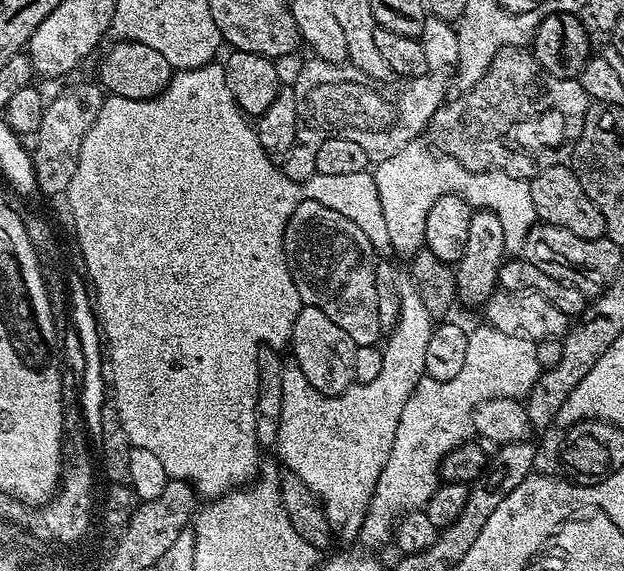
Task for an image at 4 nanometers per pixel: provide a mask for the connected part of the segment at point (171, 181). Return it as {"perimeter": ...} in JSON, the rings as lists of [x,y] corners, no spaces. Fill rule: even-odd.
{"perimeter":[[[214,61],[190,71],[177,71],[169,80],[168,88],[152,99],[124,99],[118,95],[109,95],[102,102],[99,117],[95,117],[87,137],[83,137],[79,165],[75,169],[75,177],[71,177],[67,200],[69,199],[69,211],[73,214],[73,227],[77,230],[77,243],[81,246],[81,259],[85,262],[85,271],[93,282],[94,293],[97,294],[97,315],[101,318],[102,327],[100,330],[108,341],[107,358],[111,361],[115,381],[111,394],[118,406],[119,421],[122,422],[123,432],[129,438],[130,444],[151,449],[151,453],[159,457],[163,469],[167,469],[170,479],[188,481],[198,496],[206,495],[209,499],[227,494],[232,487],[247,482],[256,473],[257,451],[259,452],[255,433],[257,353],[259,345],[272,345],[281,349],[284,343],[286,346],[292,340],[295,317],[299,317],[303,306],[299,289],[293,280],[290,256],[289,259],[285,256],[285,230],[289,224],[289,215],[295,213],[295,209],[304,199],[319,201],[343,213],[343,217],[355,221],[355,225],[359,225],[359,229],[367,233],[373,248],[389,255],[394,247],[405,261],[409,261],[425,247],[425,222],[433,202],[444,195],[458,195],[474,209],[495,213],[495,217],[499,217],[499,222],[503,225],[506,252],[520,252],[524,248],[529,230],[538,222],[529,183],[524,178],[514,178],[503,171],[466,171],[452,157],[433,151],[428,151],[421,141],[414,141],[406,150],[395,153],[395,157],[382,158],[377,167],[377,183],[369,176],[370,172],[364,170],[359,173],[343,173],[339,177],[316,174],[313,178],[306,179],[302,186],[299,183],[290,183],[284,170],[275,160],[267,157],[263,145],[259,145],[257,128],[235,101],[225,76],[225,68],[220,62]],[[393,202],[398,203],[398,215],[397,219],[389,223],[388,217],[385,216],[385,207],[391,206]]]}

